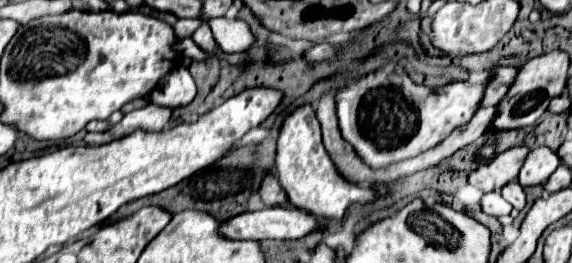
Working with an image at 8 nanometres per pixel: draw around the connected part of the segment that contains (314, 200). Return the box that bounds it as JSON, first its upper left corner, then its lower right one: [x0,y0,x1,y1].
[276,105,380,221]

